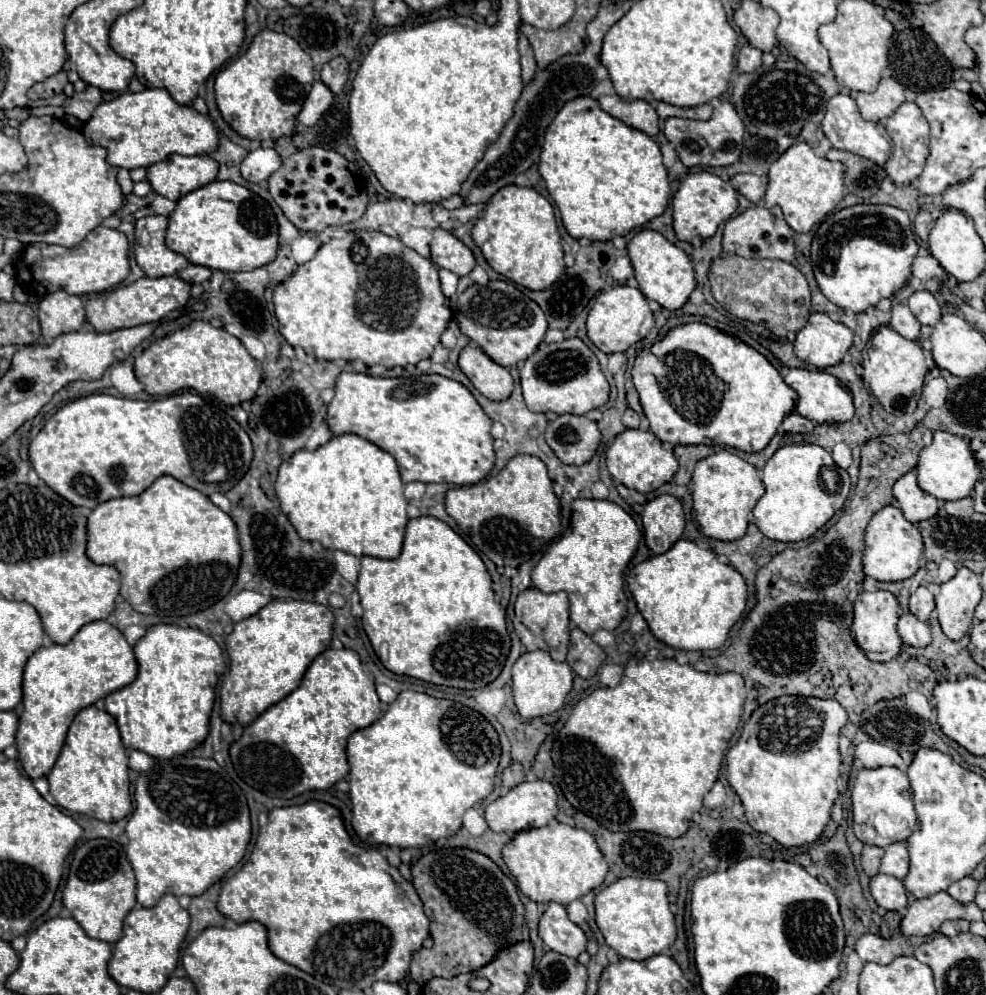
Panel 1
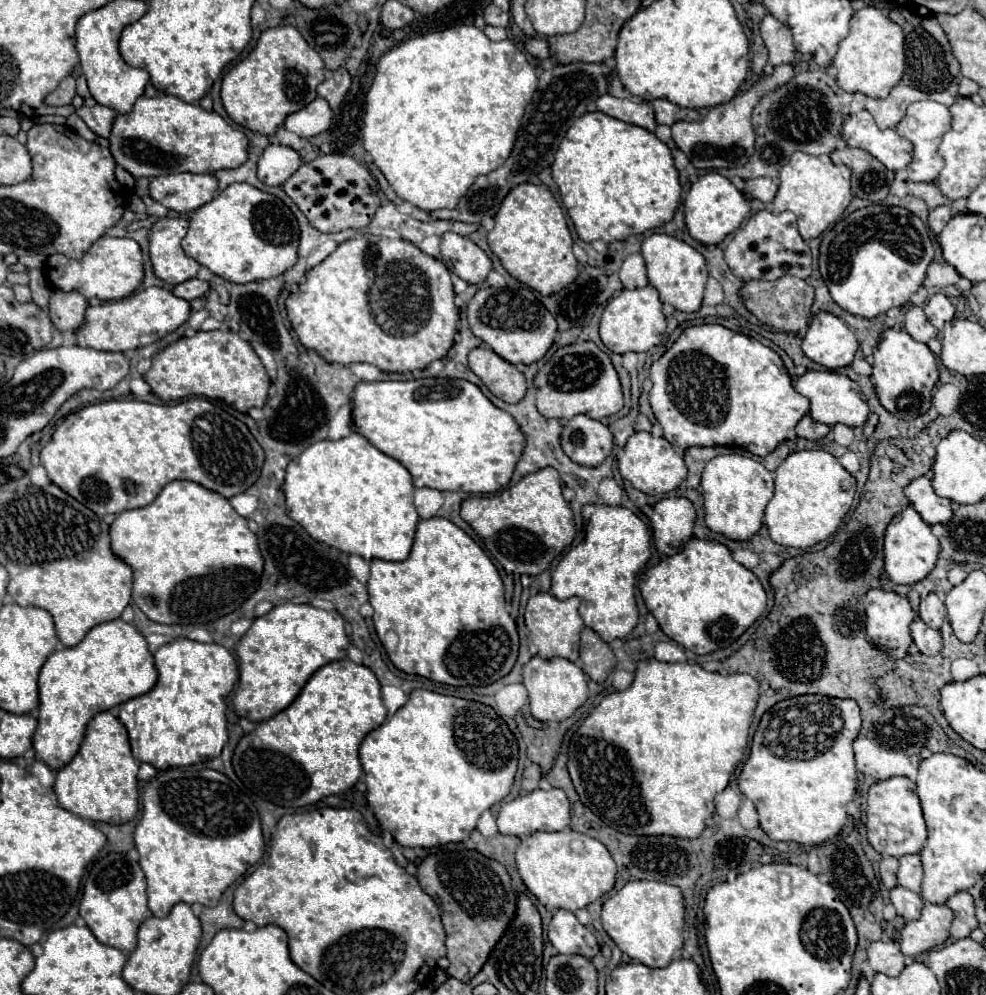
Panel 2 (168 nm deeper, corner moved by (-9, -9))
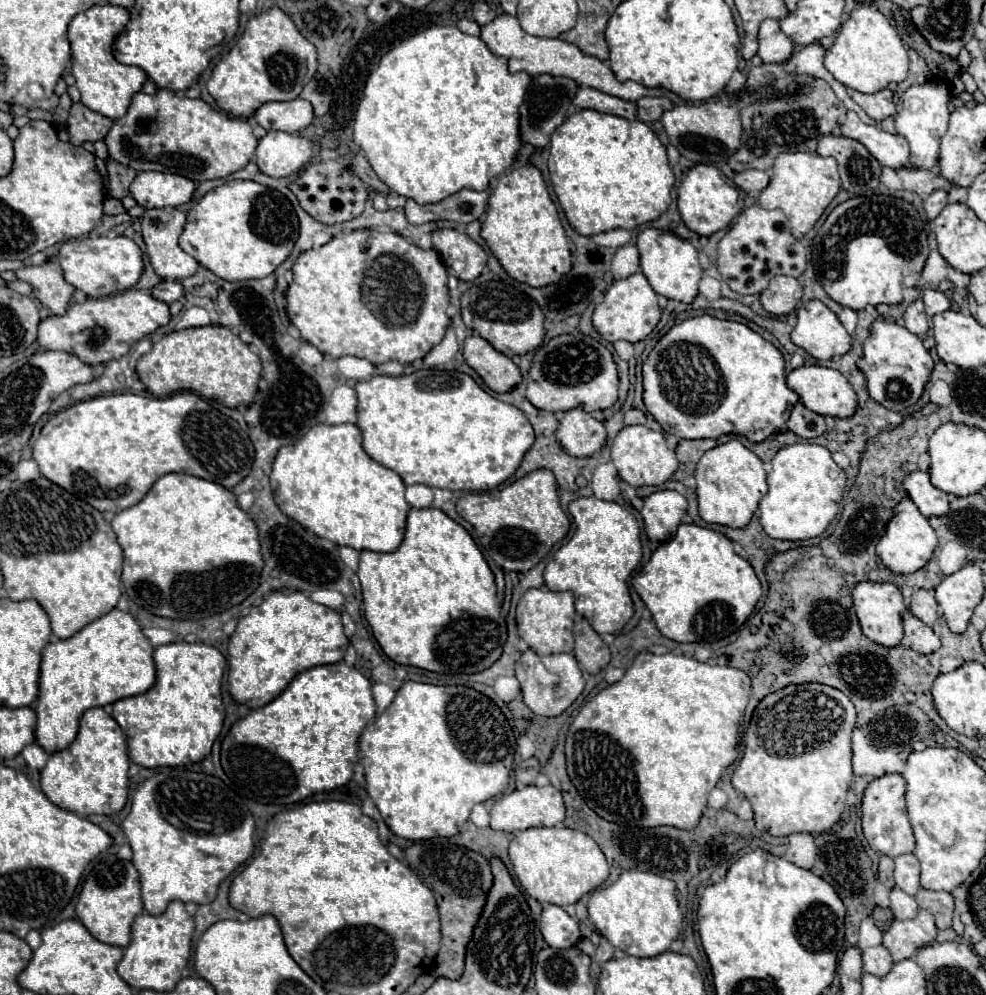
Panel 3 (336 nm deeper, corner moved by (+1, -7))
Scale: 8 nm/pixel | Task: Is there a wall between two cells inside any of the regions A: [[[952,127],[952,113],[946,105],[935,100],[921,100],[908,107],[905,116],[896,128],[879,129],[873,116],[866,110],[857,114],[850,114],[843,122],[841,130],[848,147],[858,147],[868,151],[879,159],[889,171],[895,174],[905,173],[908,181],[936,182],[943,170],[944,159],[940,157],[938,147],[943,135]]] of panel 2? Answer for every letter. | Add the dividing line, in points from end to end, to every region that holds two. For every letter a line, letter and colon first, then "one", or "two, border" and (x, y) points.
A: two, border (896, 129), (896, 132), (906, 138), (913, 147), (912, 159), (906, 165), (904, 172)

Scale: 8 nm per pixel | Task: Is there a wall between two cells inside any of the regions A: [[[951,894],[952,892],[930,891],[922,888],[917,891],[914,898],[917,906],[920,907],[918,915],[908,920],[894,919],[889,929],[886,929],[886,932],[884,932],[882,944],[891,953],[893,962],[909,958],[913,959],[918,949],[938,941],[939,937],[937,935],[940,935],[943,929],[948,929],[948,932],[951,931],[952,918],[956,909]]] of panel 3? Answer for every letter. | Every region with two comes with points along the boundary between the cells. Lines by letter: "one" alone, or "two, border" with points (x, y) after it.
A: two, border (920, 909), (924, 908), (932, 914), (935, 926), (940, 931)

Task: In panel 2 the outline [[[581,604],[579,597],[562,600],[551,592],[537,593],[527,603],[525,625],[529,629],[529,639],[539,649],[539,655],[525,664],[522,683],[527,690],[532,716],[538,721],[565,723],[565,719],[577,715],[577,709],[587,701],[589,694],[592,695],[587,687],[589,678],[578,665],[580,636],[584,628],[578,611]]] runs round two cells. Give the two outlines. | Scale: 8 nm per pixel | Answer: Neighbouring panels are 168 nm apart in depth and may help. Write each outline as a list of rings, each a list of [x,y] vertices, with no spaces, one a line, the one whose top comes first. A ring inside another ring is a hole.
[[[551,592],[537,593],[531,597],[525,609],[525,625],[529,629],[529,639],[537,645],[539,657],[551,659],[554,657],[578,662],[580,657],[580,636],[584,628],[583,618],[579,613],[582,602],[579,597],[557,599]]]
[[[535,655],[530,660],[523,669],[522,683],[527,690],[532,716],[546,723],[565,723],[565,719],[577,715],[577,709],[587,701],[589,694],[592,695],[587,687],[589,678],[578,662],[559,657],[542,659],[539,655]]]

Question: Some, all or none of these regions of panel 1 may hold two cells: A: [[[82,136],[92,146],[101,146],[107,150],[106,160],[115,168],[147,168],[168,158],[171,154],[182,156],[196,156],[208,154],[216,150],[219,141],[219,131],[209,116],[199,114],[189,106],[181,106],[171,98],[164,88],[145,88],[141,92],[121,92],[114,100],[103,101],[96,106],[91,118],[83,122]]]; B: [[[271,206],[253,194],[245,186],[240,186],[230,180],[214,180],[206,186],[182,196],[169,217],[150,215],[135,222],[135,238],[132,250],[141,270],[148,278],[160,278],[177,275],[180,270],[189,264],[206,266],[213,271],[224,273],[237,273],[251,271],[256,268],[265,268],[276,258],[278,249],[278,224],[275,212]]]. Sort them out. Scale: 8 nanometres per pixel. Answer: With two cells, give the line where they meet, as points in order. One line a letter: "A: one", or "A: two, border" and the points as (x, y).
A: one
B: two, border (168, 217), (164, 243), (167, 247), (179, 253), (189, 263)

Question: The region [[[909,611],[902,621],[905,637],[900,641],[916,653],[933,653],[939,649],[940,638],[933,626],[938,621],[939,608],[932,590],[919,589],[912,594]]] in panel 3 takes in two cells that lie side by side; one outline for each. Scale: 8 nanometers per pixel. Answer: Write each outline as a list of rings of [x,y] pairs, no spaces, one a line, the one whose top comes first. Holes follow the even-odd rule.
[[[923,588],[915,591],[912,595],[908,613],[923,621],[925,625],[933,627],[938,621],[940,614],[934,592]]]
[[[910,613],[905,615],[904,620],[902,623],[905,625],[905,637],[900,642],[905,647],[922,654],[933,653],[939,649],[940,638],[932,626],[925,625],[923,621]]]

